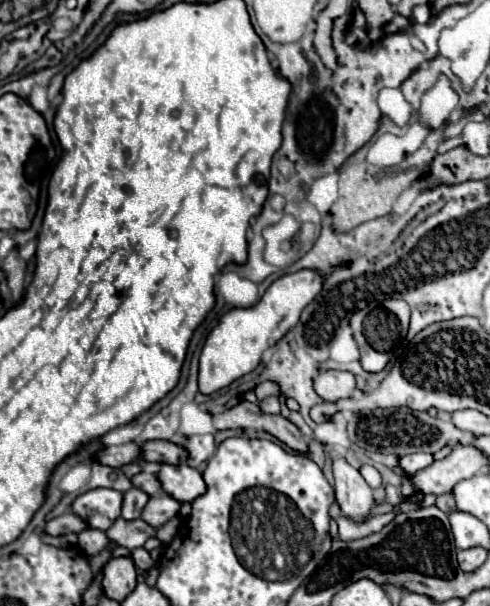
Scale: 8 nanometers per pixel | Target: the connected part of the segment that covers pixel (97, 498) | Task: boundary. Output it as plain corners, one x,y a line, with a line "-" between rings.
92,489
72,503
72,511
80,515
92,529
110,529
110,525
120,517
122,493
114,489

